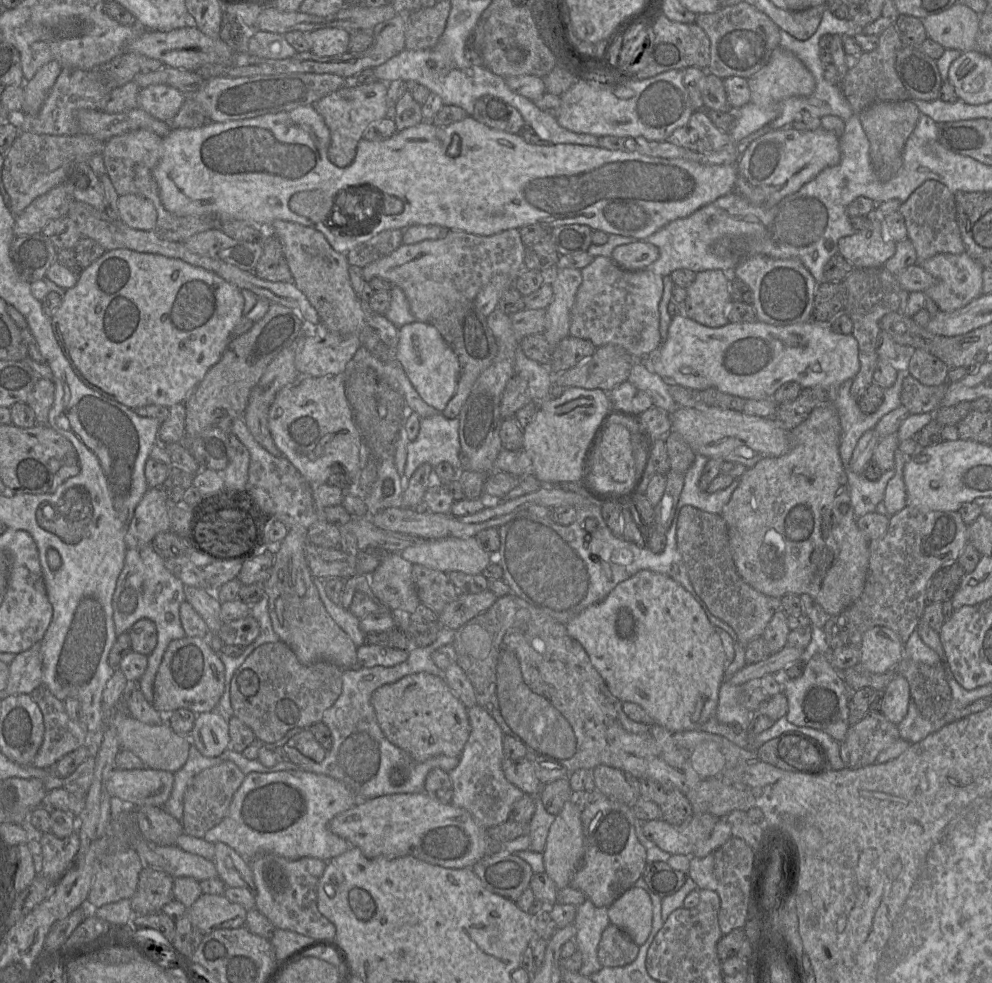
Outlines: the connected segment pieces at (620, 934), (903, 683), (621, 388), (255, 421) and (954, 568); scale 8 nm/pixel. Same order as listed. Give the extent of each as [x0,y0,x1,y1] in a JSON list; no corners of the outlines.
[[598,924,639,967],[880,675,910,725],[607,380,654,417],[243,385,283,456],[926,561,966,603]]

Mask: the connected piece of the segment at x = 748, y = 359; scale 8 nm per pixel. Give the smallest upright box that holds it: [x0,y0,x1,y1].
[649,314,860,400]

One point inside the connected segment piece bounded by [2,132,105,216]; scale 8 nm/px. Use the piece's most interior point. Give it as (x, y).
(35, 163)

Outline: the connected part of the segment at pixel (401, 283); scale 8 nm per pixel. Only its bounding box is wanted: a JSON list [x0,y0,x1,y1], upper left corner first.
[360,228,525,323]

